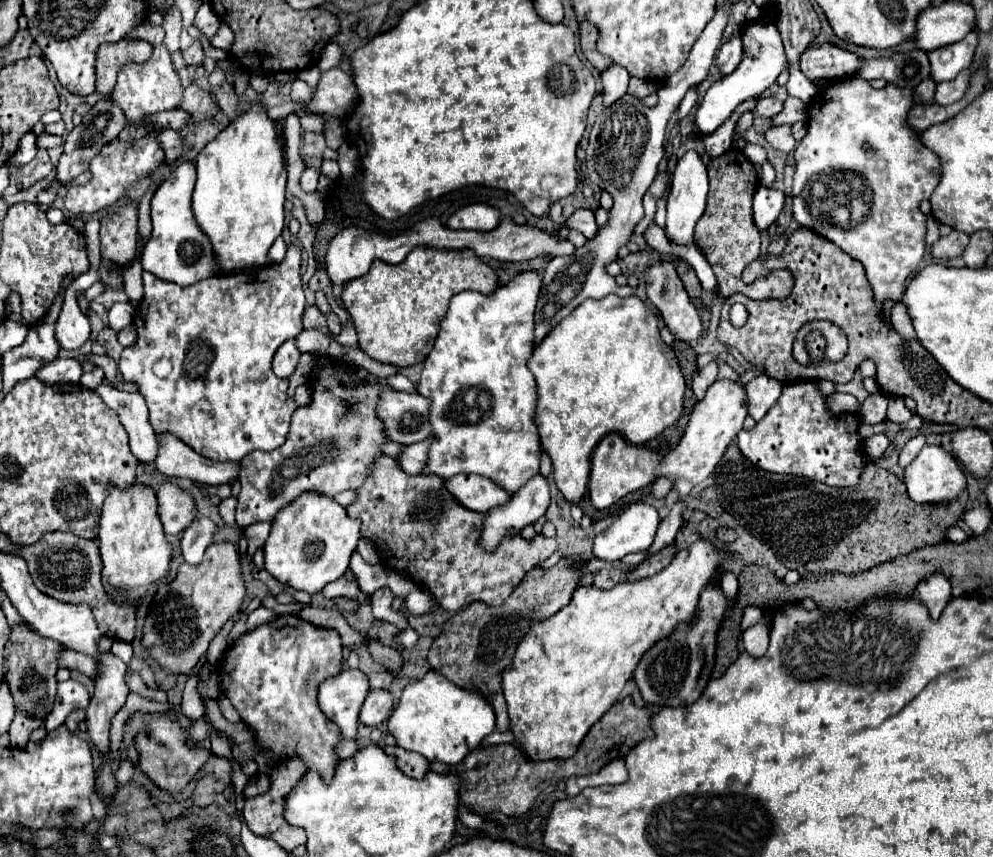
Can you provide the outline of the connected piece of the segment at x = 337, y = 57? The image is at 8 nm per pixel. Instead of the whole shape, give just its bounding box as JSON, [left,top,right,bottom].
[318,42,342,72]

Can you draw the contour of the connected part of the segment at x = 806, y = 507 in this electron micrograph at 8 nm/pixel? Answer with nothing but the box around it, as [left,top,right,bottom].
[714,442,968,576]

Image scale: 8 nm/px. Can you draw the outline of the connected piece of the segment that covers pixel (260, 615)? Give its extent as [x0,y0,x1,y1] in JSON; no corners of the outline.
[246,606,276,630]

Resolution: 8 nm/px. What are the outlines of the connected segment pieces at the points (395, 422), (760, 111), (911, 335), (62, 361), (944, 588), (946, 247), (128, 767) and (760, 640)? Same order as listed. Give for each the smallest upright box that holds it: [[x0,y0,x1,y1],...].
[[378,390,432,444],[754,96,782,118],[892,302,916,340],[36,358,82,384],[916,574,952,620],[930,230,970,260],[116,760,134,784],[742,622,770,658]]

